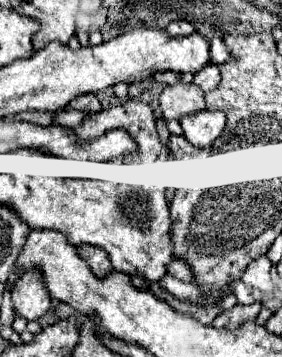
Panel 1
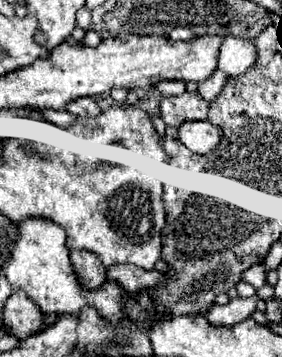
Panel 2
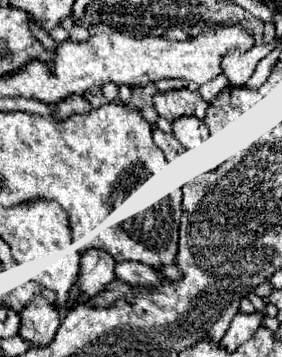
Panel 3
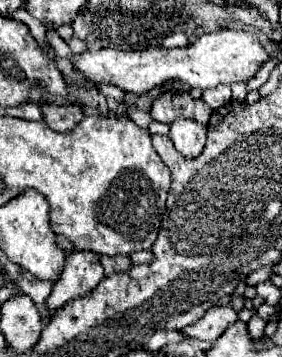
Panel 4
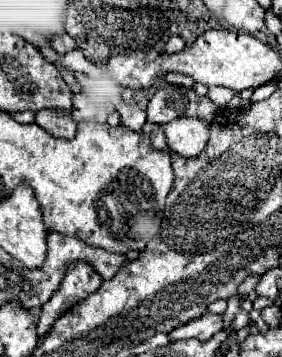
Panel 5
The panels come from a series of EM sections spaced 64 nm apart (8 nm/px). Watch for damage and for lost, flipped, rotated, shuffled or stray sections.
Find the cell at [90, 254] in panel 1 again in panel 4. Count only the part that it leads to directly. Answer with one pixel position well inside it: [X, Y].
[83, 270]

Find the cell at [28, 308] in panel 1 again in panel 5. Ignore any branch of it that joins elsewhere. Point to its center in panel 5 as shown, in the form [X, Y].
[17, 328]

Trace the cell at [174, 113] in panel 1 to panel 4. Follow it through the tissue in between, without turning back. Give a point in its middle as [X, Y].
[174, 105]

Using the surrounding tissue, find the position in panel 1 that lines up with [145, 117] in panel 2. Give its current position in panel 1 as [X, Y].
[143, 109]

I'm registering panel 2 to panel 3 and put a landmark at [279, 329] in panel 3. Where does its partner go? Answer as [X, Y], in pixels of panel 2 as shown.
[261, 322]

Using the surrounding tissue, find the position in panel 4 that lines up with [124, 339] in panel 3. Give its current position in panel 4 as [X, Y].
[113, 333]

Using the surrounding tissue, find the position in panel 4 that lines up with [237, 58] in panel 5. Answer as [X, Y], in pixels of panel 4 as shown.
[237, 58]

